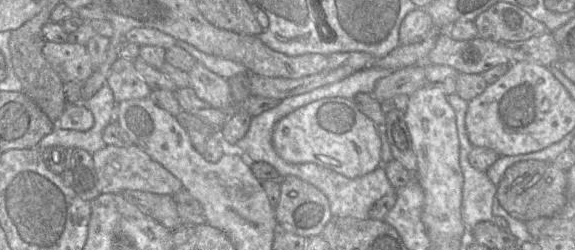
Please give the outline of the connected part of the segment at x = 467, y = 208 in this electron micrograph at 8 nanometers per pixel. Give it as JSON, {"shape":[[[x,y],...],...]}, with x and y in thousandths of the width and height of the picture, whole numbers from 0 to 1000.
{"shape":[[[793,372],[777,384],[777,400],[793,456],[800,668],[807,704],[802,868],[810,908],[821,916],[835,888],[856,884],[859,868],[856,824],[866,744],[856,732],[845,688],[826,676],[816,648],[816,620],[824,588],[816,560],[809,504],[816,404],[807,400]]]}

